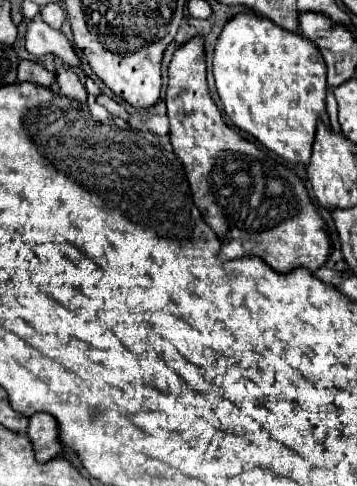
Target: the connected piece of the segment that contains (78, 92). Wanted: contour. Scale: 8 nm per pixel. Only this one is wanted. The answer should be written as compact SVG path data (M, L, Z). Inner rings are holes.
M59 67L57 69L57 83L61 87L61 95L65 95L69 99L75 99L75 101L87 101L85 85L79 81L79 77L75 75L73 69Z

